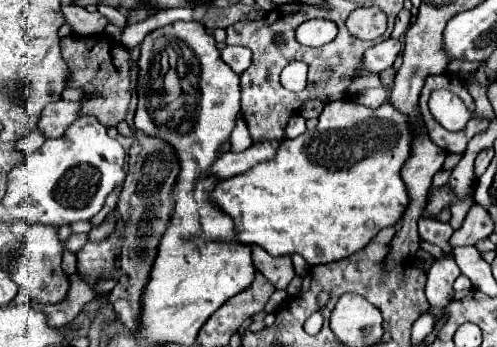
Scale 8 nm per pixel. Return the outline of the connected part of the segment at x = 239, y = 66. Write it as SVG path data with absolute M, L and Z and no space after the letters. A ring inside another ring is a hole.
M224 46L220 50L220 58L236 72L236 74L242 74L250 62L252 62L252 52L244 46Z

